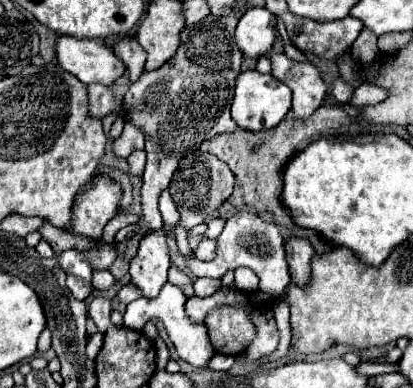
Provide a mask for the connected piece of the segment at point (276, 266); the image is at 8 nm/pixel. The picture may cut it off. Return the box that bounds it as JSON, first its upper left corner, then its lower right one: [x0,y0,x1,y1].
[185,211,291,297]

